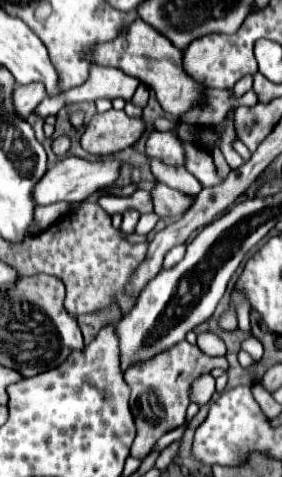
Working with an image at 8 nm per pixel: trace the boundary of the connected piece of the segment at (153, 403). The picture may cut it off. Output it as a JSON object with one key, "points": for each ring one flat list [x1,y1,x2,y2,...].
{"points":[[179,342,173,348,157,354,153,360,133,366,125,372,125,382,131,388,131,412,133,412,133,420,137,426,137,436,133,440,131,446,131,456,137,460,145,460,149,456,149,452,155,448,157,440,173,430,173,426,181,426,185,422,185,414,187,414,187,406,191,404,191,386,193,382,211,372,213,368,229,368,225,356,219,358,211,358,201,354,201,350,189,342]]}

